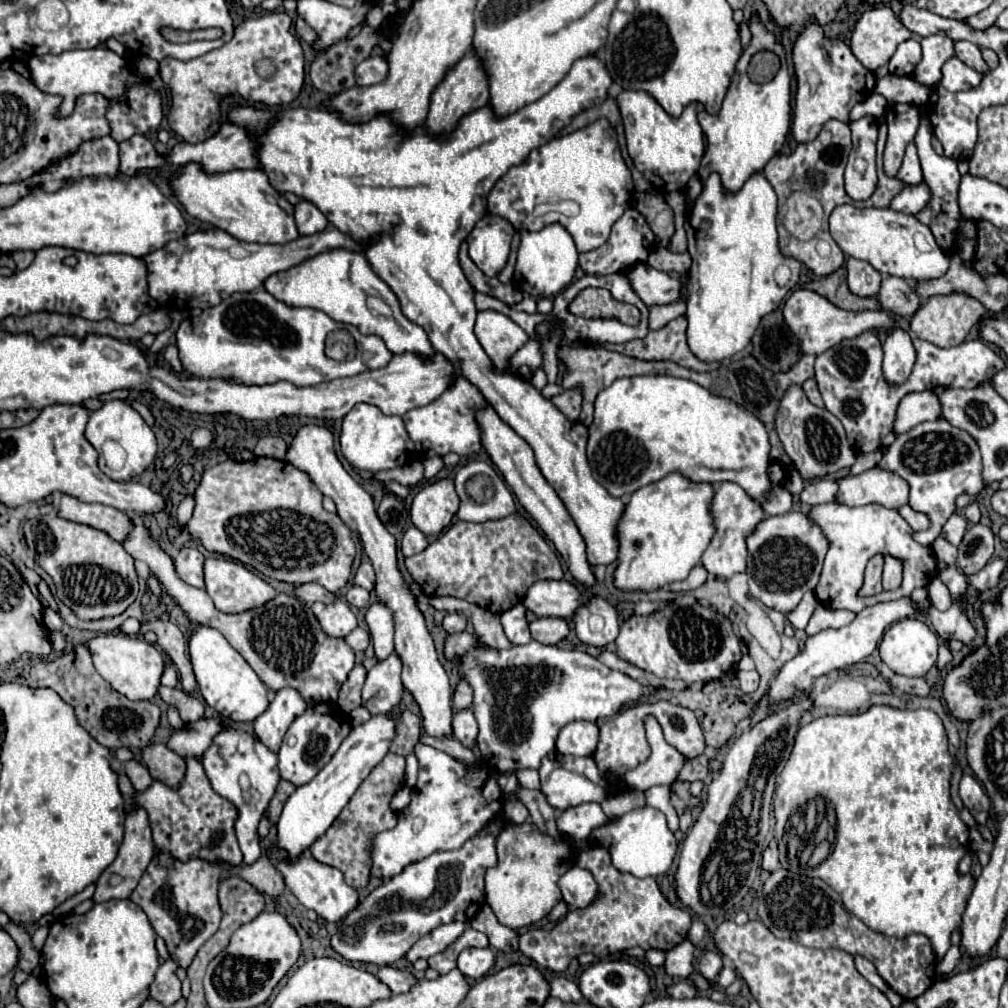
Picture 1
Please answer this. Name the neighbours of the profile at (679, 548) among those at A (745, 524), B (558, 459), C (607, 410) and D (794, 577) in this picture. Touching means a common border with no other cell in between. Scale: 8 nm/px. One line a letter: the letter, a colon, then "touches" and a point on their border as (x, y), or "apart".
A: touches (712, 524)
B: touches (615, 533)
C: touches (674, 472)
D: apart

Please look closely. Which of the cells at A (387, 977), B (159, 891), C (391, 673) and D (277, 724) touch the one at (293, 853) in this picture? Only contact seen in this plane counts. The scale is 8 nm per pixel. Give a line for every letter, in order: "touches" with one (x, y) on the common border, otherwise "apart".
A: apart
B: apart
C: touches (386, 713)
D: apart

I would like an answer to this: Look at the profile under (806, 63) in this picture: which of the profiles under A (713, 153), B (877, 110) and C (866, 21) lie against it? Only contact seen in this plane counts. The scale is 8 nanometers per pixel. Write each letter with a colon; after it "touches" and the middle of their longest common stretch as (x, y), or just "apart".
A: touches (791, 118)
B: touches (856, 104)
C: touches (858, 59)

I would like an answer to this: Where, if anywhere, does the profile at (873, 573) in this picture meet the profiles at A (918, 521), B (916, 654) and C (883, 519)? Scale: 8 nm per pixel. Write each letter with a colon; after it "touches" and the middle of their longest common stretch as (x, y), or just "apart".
A: apart
B: apart
C: touches (863, 577)

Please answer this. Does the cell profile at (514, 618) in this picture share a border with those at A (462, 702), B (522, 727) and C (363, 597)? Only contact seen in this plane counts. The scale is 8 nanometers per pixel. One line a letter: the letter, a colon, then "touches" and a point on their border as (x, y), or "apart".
A: apart
B: touches (522, 644)
C: apart

